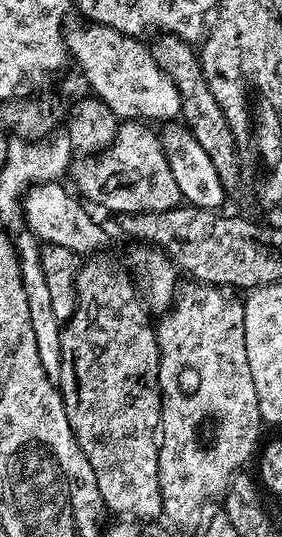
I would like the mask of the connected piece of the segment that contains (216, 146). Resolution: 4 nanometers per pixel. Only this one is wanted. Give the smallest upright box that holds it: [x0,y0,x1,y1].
[149,35,240,191]

